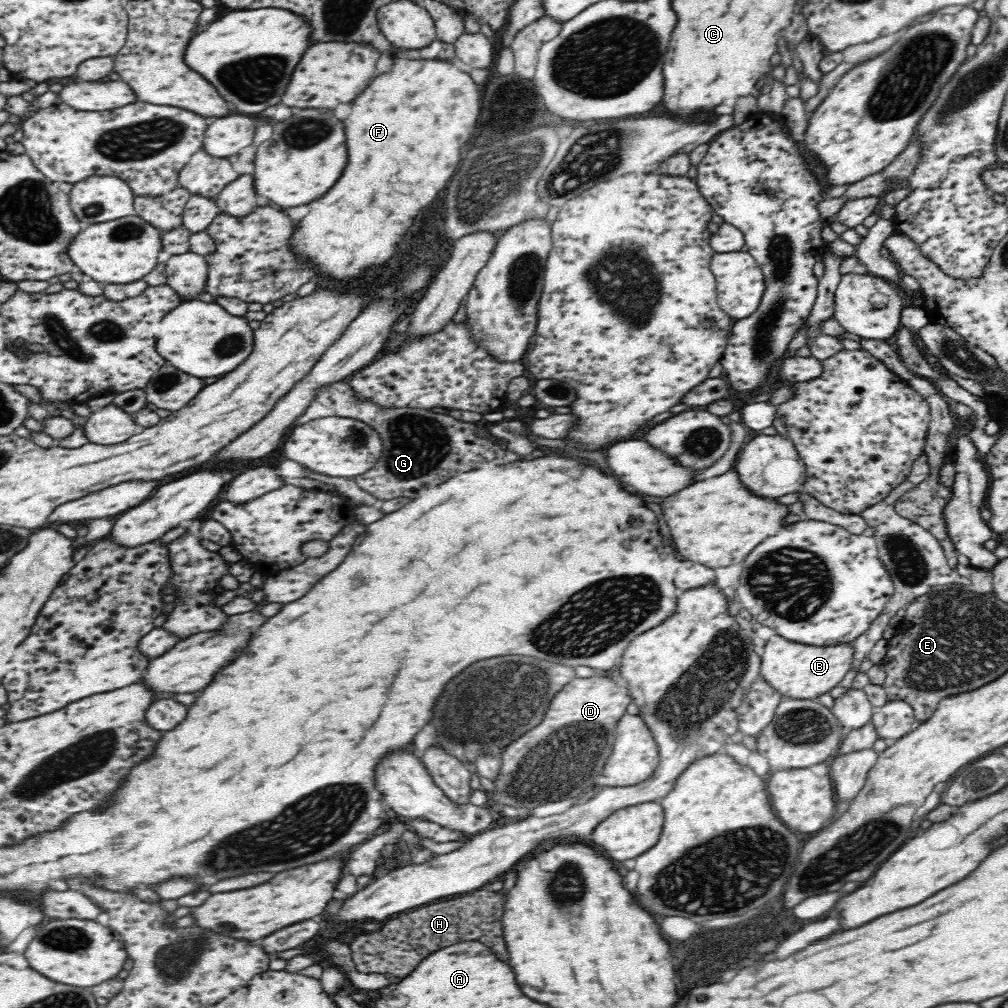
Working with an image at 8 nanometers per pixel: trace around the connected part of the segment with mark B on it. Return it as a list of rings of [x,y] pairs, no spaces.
[[[777,634],[771,636],[764,646],[764,654],[762,654],[761,659],[761,677],[783,697],[817,700],[820,695],[828,692],[830,688],[848,681],[853,674],[853,666],[851,666],[853,656],[853,645],[850,642],[834,644],[834,646],[812,646],[802,642],[792,642]]]

